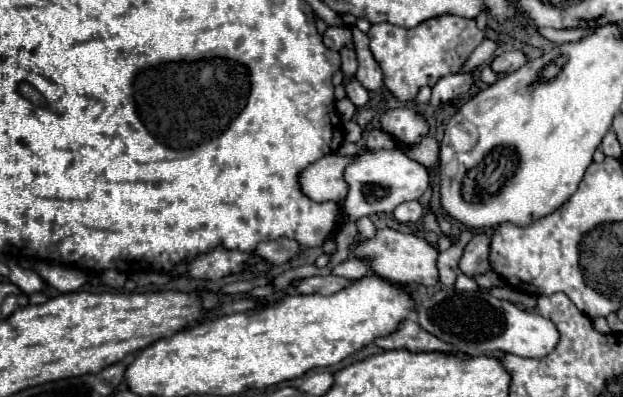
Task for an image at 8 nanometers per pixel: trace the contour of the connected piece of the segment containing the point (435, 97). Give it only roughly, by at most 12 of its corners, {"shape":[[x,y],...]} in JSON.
{"shape":[[450,74],[432,88],[430,104],[450,102],[472,86],[472,74]]}

